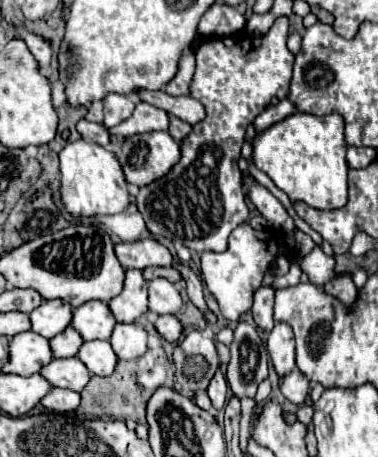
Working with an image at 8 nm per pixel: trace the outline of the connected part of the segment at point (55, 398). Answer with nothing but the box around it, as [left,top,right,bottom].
[40,389,80,413]

